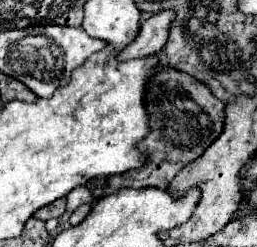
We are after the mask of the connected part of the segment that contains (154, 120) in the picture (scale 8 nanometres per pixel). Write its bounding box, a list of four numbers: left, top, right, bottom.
[120,67,226,189]

